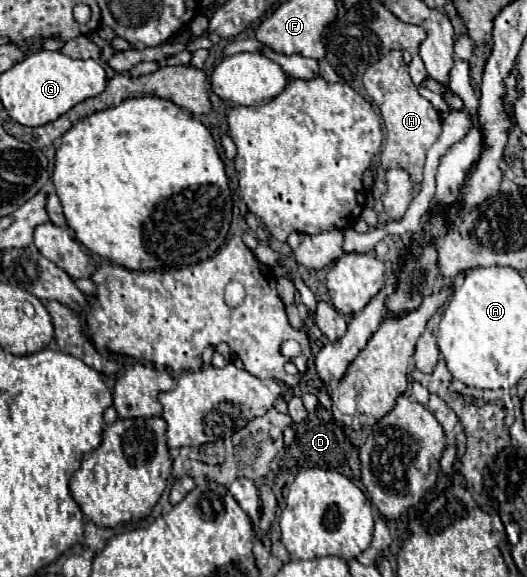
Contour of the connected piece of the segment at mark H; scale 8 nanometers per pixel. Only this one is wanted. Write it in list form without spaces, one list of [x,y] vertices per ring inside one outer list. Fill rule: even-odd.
[[[392,50],[384,58],[380,58],[376,64],[368,66],[368,70],[362,76],[364,88],[372,102],[380,108],[380,116],[386,126],[386,142],[382,148],[380,162],[388,168],[402,168],[410,174],[414,186],[422,182],[422,168],[424,158],[430,146],[438,140],[442,132],[442,118],[440,112],[434,110],[434,106],[422,98],[416,90],[416,86],[410,80],[408,64],[402,60],[402,52]]]

